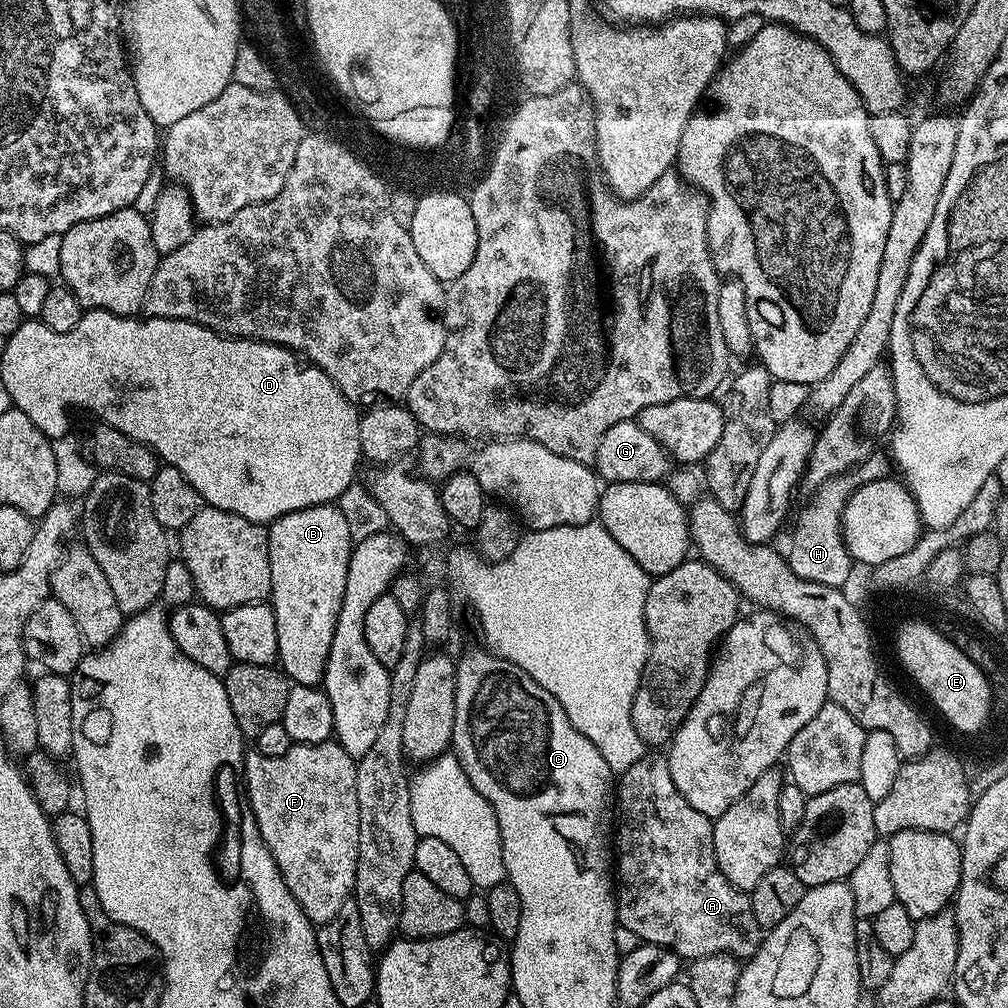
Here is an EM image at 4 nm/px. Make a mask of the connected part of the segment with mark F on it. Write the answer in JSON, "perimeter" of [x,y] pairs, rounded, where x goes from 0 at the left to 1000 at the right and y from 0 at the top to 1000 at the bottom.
{"perimeter":[[[332,736],[324,738],[291,738],[284,748],[268,752],[253,744],[242,751],[241,781],[250,802],[256,823],[288,883],[300,899],[304,911],[316,919],[335,907],[353,879],[355,859],[355,772],[354,755]]]}

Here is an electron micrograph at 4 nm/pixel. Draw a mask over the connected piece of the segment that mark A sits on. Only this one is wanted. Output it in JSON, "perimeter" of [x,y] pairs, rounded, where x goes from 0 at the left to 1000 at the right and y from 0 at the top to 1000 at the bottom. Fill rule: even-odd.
{"perimeter":[[[643,744],[640,745],[637,752],[633,752],[633,756],[629,756],[629,760],[625,760],[625,764],[614,767],[613,770],[613,848],[609,853],[609,865],[613,870],[613,888],[611,891],[611,916],[616,921],[625,923],[630,927],[632,934],[638,935],[640,937],[652,937],[655,940],[664,940],[668,946],[674,948],[676,953],[686,954],[688,952],[695,952],[701,948],[711,948],[713,944],[721,944],[723,948],[729,948],[731,950],[743,950],[751,944],[756,936],[756,922],[752,919],[752,915],[748,911],[746,906],[746,890],[741,884],[729,881],[729,879],[721,873],[719,869],[714,866],[714,860],[710,854],[710,848],[708,847],[708,827],[706,826],[707,814],[700,808],[696,808],[692,804],[688,804],[688,800],[685,800],[685,796],[681,796],[681,792],[677,792],[677,788],[673,784],[673,780],[669,780],[669,772],[665,772],[665,760],[663,759],[662,749],[655,744]]]}

